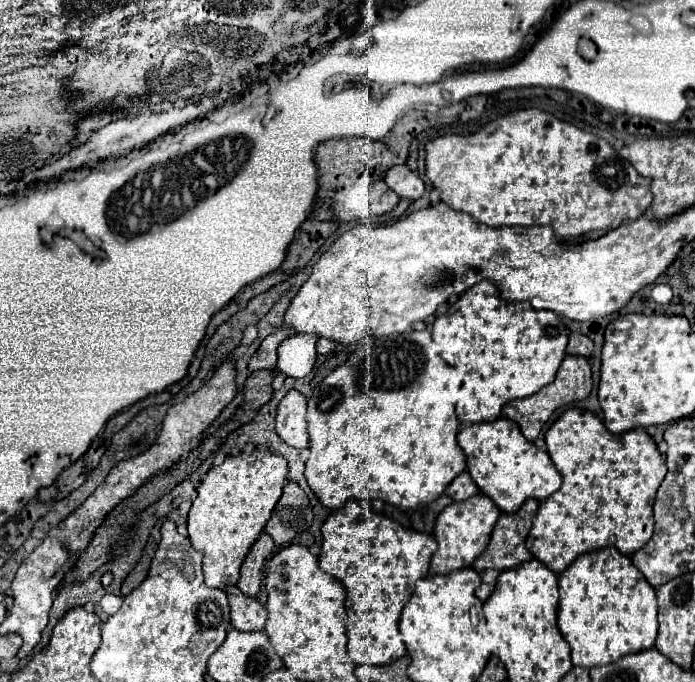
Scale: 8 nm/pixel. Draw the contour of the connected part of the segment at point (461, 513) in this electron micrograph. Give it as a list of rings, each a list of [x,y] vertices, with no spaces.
[[[477,494],[477,496],[471,496],[469,500],[453,502],[451,506],[447,506],[437,516],[437,522],[435,522],[433,536],[437,540],[437,552],[431,558],[431,570],[435,574],[449,574],[453,570],[471,566],[475,556],[487,548],[491,530],[497,522],[499,514],[501,514],[501,510],[485,494]]]

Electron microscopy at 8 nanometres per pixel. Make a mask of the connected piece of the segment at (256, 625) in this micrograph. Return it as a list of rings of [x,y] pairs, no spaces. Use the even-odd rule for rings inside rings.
[[[229,586],[225,592],[231,604],[231,624],[237,630],[249,630],[249,632],[263,630],[267,620],[267,608],[257,598],[241,594],[237,586]]]

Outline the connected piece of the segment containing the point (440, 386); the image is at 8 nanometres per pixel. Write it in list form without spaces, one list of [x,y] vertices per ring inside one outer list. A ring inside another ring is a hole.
[[[409,330],[397,336],[385,336],[385,338],[375,338],[375,342],[371,342],[369,346],[359,348],[357,352],[353,352],[341,366],[337,366],[335,370],[329,372],[329,376],[313,390],[313,396],[307,400],[307,422],[309,422],[309,438],[311,438],[311,454],[305,462],[305,478],[309,488],[317,494],[317,498],[321,500],[323,506],[337,510],[343,508],[347,500],[371,500],[371,498],[381,498],[401,510],[413,510],[425,504],[431,504],[433,500],[437,500],[445,488],[453,482],[453,478],[457,478],[461,474],[461,470],[467,468],[465,464],[465,454],[459,450],[457,442],[457,432],[459,432],[459,420],[455,416],[455,404],[459,400],[459,390],[461,390],[463,378],[461,374],[449,366],[441,354],[437,352],[433,340],[431,340],[431,332],[429,330]]]

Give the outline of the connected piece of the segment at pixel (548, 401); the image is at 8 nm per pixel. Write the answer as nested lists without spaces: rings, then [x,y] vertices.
[[[565,356],[559,370],[557,370],[557,378],[549,386],[535,392],[533,396],[513,400],[513,402],[505,404],[503,406],[503,418],[509,418],[509,420],[517,422],[523,436],[529,442],[533,442],[539,436],[543,424],[549,420],[549,416],[555,408],[561,408],[561,406],[577,402],[577,400],[585,400],[589,394],[591,394],[591,366],[589,366],[587,358],[583,358],[583,356]]]

